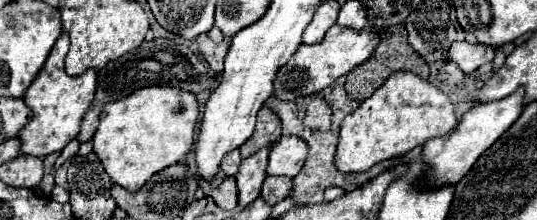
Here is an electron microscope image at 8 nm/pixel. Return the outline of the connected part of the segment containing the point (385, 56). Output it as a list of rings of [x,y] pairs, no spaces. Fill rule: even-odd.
[[[383,33],[381,45],[377,47],[377,53],[369,61],[365,61],[365,65],[359,65],[359,69],[353,69],[353,73],[347,75],[347,83],[345,83],[347,95],[355,101],[365,101],[367,97],[371,97],[375,93],[377,87],[381,87],[387,81],[387,77],[391,73],[397,73],[397,71],[413,71],[415,75],[429,79],[429,65],[425,61],[421,63],[421,57],[407,43],[407,37],[397,35],[397,33]]]

